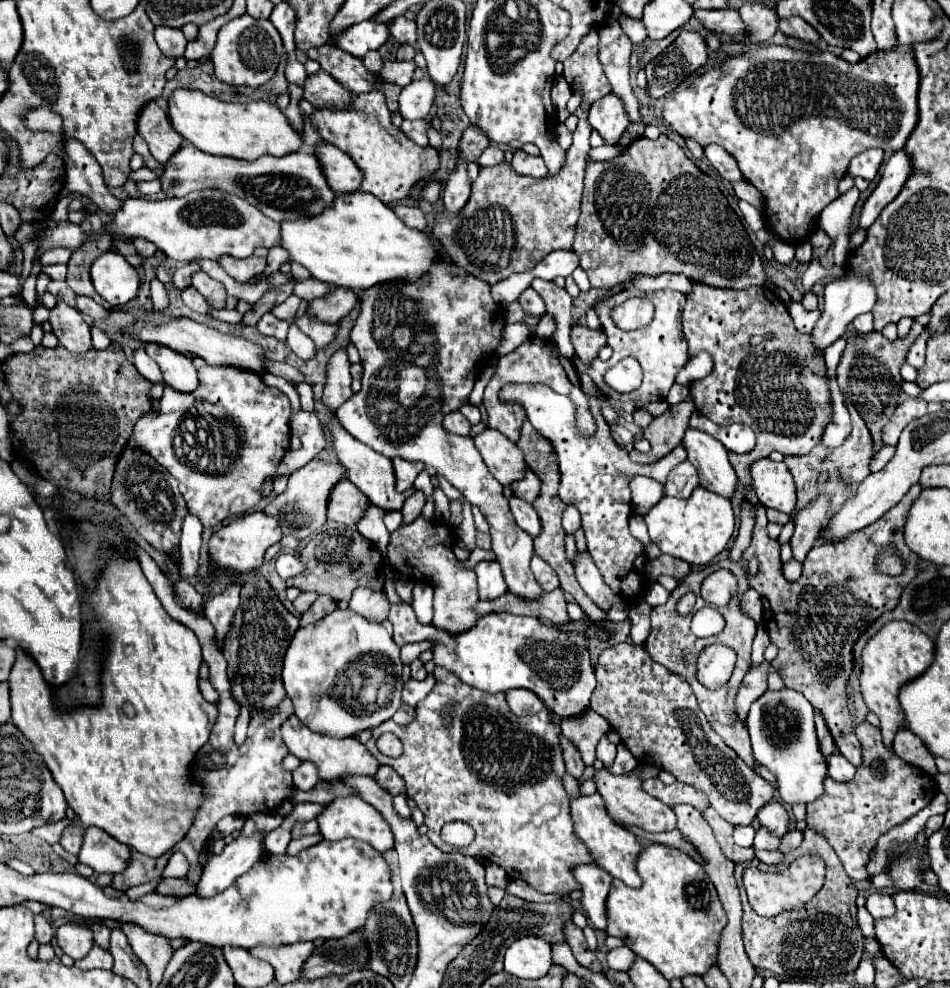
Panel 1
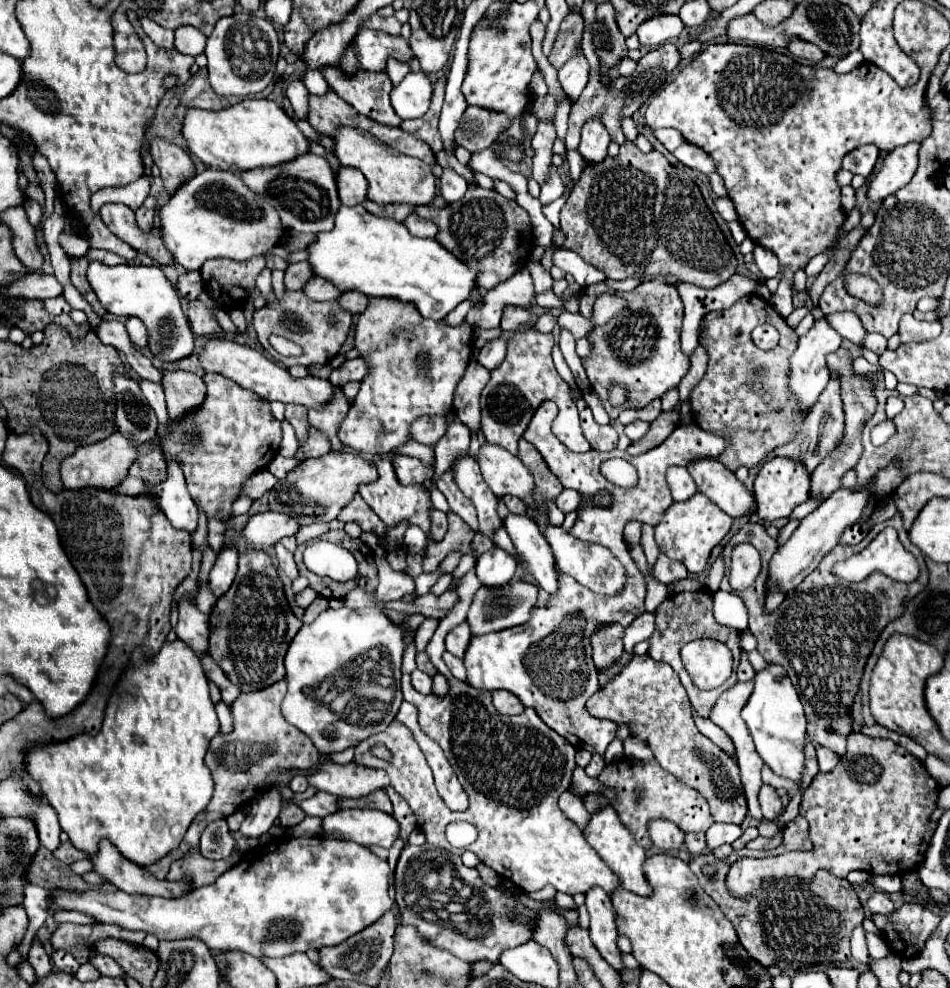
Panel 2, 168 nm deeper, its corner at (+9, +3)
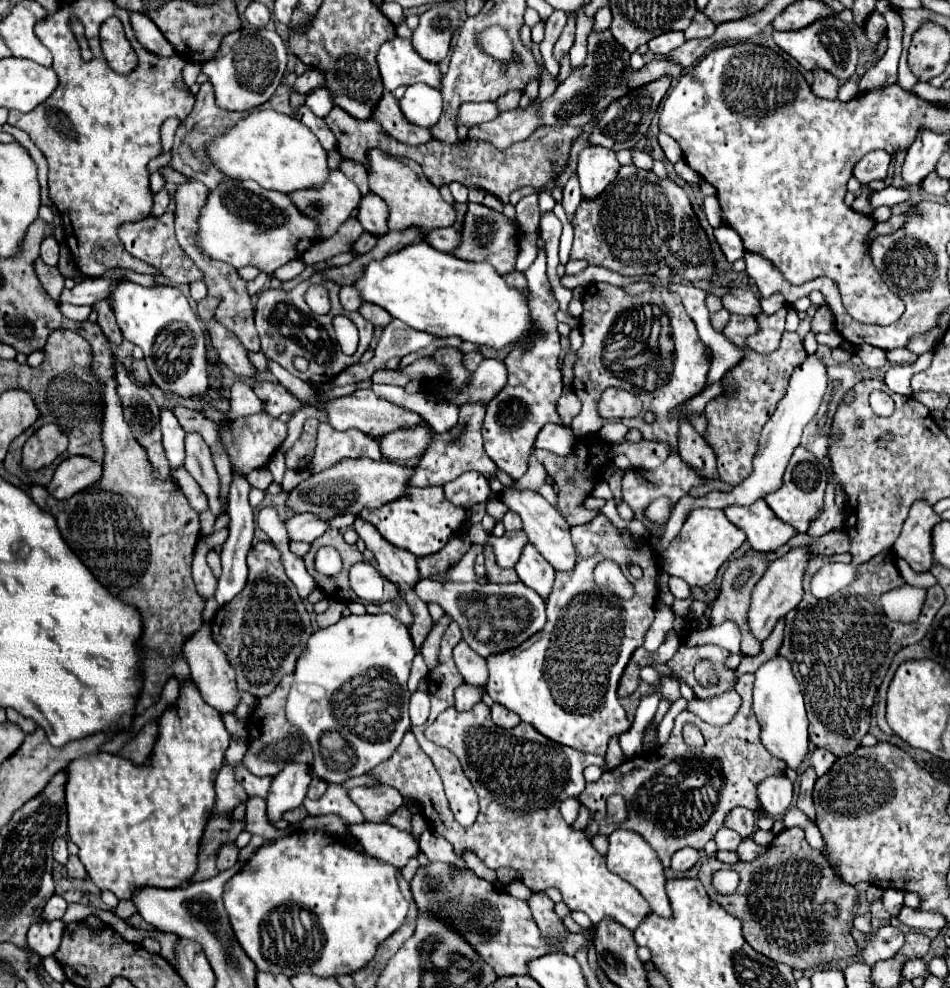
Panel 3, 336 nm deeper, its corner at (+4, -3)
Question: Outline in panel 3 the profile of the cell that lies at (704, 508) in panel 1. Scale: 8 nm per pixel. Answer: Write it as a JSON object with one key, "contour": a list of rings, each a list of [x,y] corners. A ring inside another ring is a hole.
{"contour":[[[694,509],[680,535],[670,543],[670,547],[660,555],[660,567],[668,575],[684,579],[690,587],[706,587],[716,579],[718,569],[726,563],[726,559],[742,547],[746,541],[746,533],[732,525],[724,511],[720,509]]]}

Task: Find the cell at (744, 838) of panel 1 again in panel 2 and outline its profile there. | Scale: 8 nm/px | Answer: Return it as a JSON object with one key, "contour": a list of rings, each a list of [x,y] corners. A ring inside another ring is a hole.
{"contour":[[[713,823],[711,829],[707,831],[707,847],[715,849],[723,843],[733,843],[743,829],[739,825],[727,825],[727,823]]]}

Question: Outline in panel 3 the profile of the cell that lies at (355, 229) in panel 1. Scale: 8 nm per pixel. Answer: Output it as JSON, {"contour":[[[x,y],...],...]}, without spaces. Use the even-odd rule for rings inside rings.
{"contour":[[[424,241],[412,243],[382,261],[370,261],[354,287],[364,301],[380,305],[394,319],[436,337],[460,337],[478,347],[502,351],[510,345],[528,349],[538,335],[528,307],[530,291],[510,287],[490,263],[468,263],[436,251]]]}

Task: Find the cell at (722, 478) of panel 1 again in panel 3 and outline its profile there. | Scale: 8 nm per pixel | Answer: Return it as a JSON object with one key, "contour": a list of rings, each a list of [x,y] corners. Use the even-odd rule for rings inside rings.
{"contour":[[[764,499],[756,501],[750,507],[728,507],[724,513],[734,525],[740,525],[752,549],[760,553],[774,553],[796,535],[796,529],[780,521]]]}

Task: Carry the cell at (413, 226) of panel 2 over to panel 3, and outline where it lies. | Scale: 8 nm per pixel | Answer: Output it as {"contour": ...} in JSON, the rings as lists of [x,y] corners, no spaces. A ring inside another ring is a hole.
{"contour":[[[454,227],[434,229],[428,233],[428,243],[442,253],[454,253],[456,247],[460,247],[460,233]]]}

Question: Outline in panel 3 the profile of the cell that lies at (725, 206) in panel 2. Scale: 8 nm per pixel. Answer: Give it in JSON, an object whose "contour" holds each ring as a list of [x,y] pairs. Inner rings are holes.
{"contour":[[[704,197],[704,213],[706,213],[706,219],[708,219],[708,223],[712,227],[724,225],[722,211],[720,211],[720,205],[718,205],[718,199],[716,197]]]}

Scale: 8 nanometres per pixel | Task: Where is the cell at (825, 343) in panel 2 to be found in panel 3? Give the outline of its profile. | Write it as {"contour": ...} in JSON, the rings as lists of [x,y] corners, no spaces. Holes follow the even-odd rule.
{"contour":[[[810,355],[790,377],[790,385],[788,385],[788,393],[786,397],[778,403],[778,409],[776,413],[770,417],[770,421],[764,425],[762,429],[762,437],[760,437],[760,447],[758,447],[758,453],[756,453],[756,459],[754,459],[754,471],[748,479],[744,479],[738,487],[734,487],[730,493],[724,493],[724,491],[710,491],[708,495],[700,497],[700,499],[692,499],[690,495],[682,497],[678,501],[678,505],[674,507],[672,511],[672,519],[668,521],[666,525],[666,531],[664,535],[660,537],[660,547],[666,549],[672,541],[672,537],[676,537],[680,533],[680,527],[686,519],[686,515],[692,511],[692,509],[698,509],[698,507],[710,507],[710,509],[726,509],[730,505],[742,505],[742,507],[748,507],[752,505],[754,501],[758,499],[764,499],[768,493],[774,493],[776,489],[780,489],[782,485],[782,475],[784,475],[784,469],[792,457],[792,451],[800,445],[800,435],[802,435],[802,429],[810,423],[810,419],[816,415],[816,409],[826,393],[826,385],[828,385],[828,377],[826,377],[826,367],[818,361],[816,355]]]}

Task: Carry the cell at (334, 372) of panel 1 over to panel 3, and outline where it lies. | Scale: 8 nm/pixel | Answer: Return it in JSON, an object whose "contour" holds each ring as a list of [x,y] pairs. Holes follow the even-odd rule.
{"contour":[[[320,423],[316,451],[310,461],[312,473],[320,473],[342,459],[358,459],[358,457],[382,459],[378,441],[364,435],[358,429],[336,431],[328,423]]]}

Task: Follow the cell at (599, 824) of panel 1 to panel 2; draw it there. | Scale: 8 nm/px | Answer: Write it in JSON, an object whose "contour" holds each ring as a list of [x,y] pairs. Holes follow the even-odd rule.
{"contour":[[[603,805],[603,807],[599,807],[599,811],[591,813],[591,819],[589,819],[587,827],[583,829],[583,835],[585,835],[587,843],[597,851],[597,855],[609,865],[609,869],[619,877],[619,885],[623,889],[637,893],[637,895],[651,895],[651,887],[647,885],[643,867],[641,867],[647,857],[647,855],[643,855],[645,849],[635,843],[633,835],[623,827],[623,823],[619,821],[619,817],[611,805]]]}

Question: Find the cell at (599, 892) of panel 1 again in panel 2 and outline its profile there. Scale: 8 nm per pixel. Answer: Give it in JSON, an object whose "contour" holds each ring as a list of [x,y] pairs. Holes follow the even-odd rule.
{"contour":[[[591,887],[585,895],[585,907],[591,917],[591,941],[599,949],[599,953],[607,959],[607,963],[621,971],[621,959],[619,959],[619,949],[615,945],[617,939],[617,927],[615,927],[615,913],[611,907],[609,895],[601,887]]]}

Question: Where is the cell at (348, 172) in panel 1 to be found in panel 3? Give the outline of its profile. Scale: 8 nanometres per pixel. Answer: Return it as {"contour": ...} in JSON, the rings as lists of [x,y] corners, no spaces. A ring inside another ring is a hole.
{"contour":[[[368,193],[366,197],[362,197],[356,219],[360,221],[364,231],[376,237],[382,237],[388,233],[388,205],[384,205],[384,201],[374,193]]]}

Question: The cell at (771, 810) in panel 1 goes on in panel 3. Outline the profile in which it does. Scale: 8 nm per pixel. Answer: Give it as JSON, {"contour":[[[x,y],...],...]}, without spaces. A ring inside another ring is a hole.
{"contour":[[[766,777],[756,785],[758,799],[762,803],[762,809],[772,815],[784,815],[792,803],[792,781],[784,777]]]}

